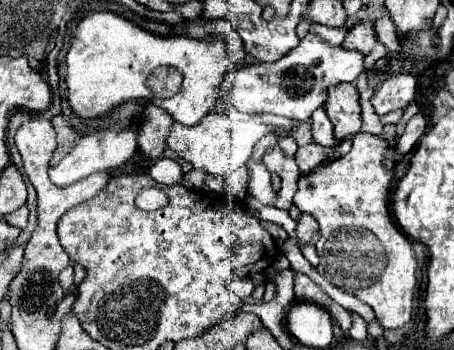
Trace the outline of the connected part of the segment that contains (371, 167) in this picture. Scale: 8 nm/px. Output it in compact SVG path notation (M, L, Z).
M355 133L351 137L351 143L353 143L353 147L345 157L335 159L319 169L315 169L307 177L303 175L299 179L299 189L297 189L297 195L293 197L293 203L299 207L299 211L311 213L319 221L321 237L315 245L317 255L319 255L317 271L335 287L339 287L339 289L355 295L359 301L367 303L375 311L381 327L397 329L411 321L413 299L415 299L417 287L419 287L417 257L413 251L413 243L393 223L389 205L387 205L391 183L393 183L393 171L385 169L385 157L389 153L397 155L397 147L387 143L379 135L371 135L371 133Z

